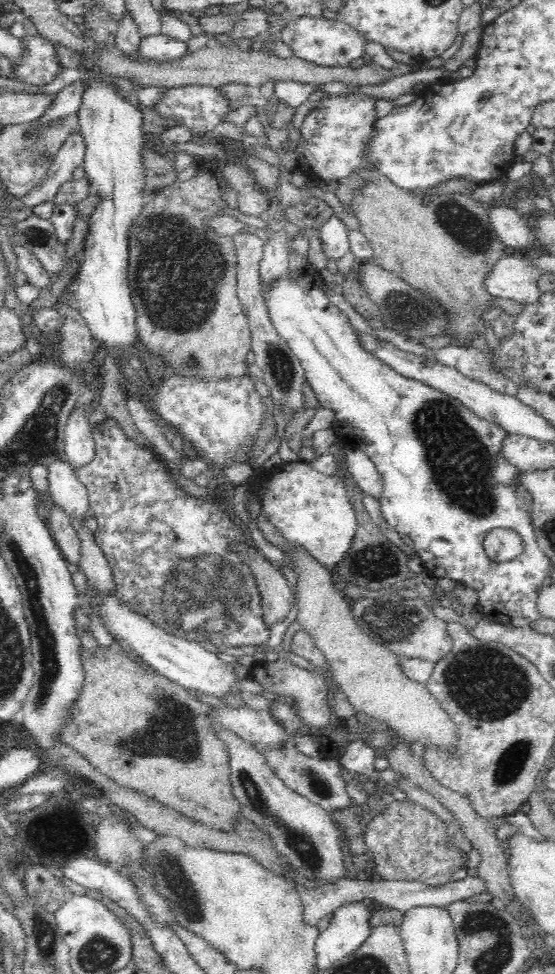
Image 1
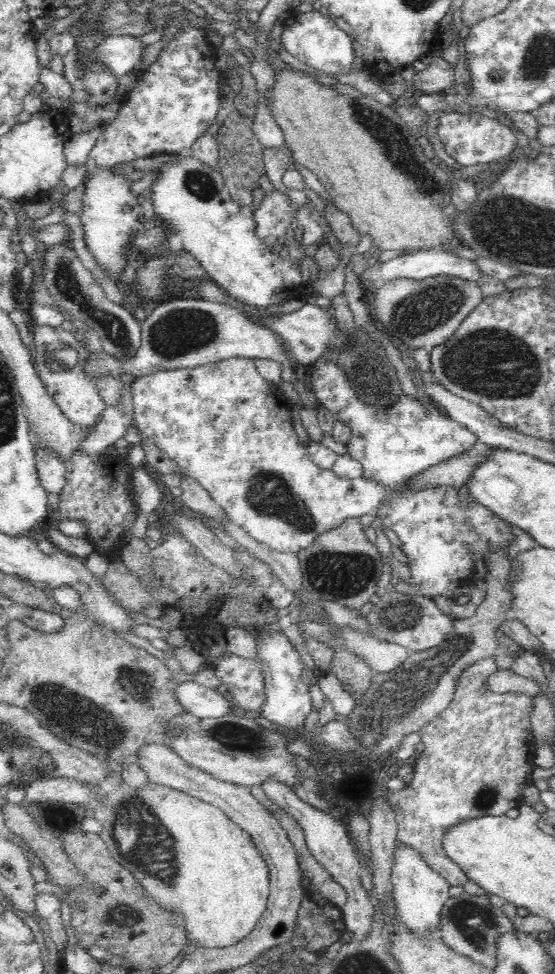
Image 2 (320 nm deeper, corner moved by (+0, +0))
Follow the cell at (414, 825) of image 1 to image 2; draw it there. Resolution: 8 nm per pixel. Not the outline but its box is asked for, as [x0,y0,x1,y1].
[386,655,538,886]

